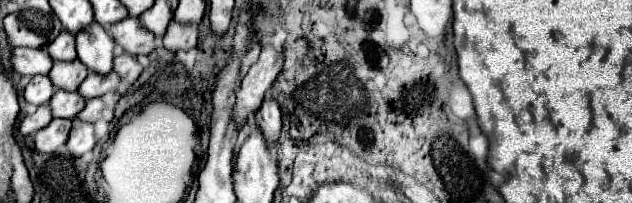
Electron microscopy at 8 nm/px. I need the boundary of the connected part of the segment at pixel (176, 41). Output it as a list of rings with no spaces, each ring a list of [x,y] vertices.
[[[171,20],[165,36],[163,36],[163,46],[171,52],[177,50],[189,50],[197,46],[197,26],[181,26],[179,22]]]

